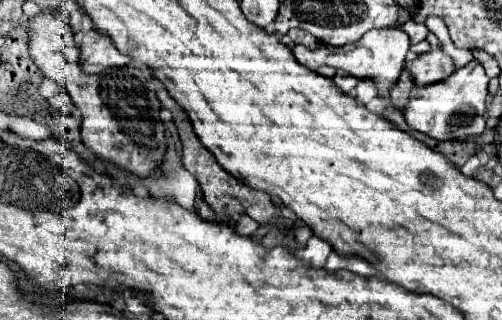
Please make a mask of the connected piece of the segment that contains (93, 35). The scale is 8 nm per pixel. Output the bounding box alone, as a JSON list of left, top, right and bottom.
[77,30,131,74]

